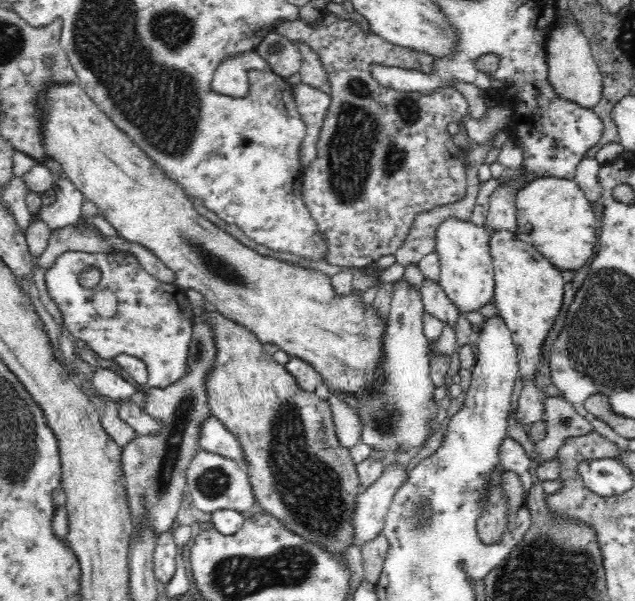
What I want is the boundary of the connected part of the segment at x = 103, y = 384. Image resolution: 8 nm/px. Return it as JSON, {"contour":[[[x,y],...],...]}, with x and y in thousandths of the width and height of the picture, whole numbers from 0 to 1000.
{"contour":[[[153,612],[145,626],[145,637],[170,667],[194,669],[208,664],[217,649],[209,639],[203,637],[175,614]]]}

